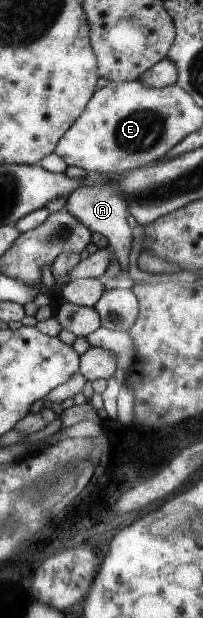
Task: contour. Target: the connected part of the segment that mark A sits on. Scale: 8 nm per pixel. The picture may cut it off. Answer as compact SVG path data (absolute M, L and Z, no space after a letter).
M94 185L93 187L81 187L73 190L66 197L65 209L70 211L85 227L89 227L92 233L100 233L106 237L107 246L114 251L121 270L126 273L128 268L128 251L130 250L131 232L126 223L127 204L121 193L113 185Z

